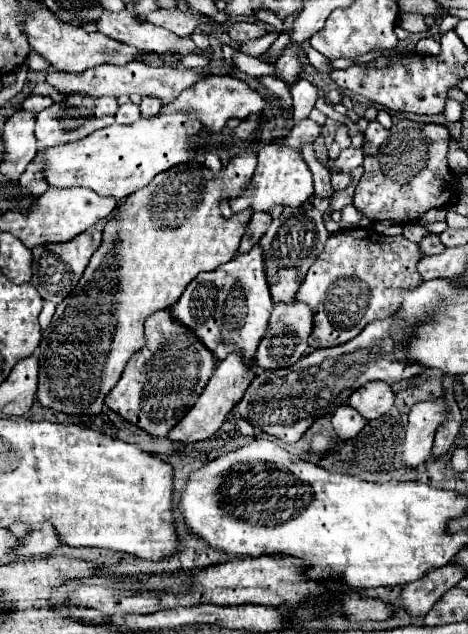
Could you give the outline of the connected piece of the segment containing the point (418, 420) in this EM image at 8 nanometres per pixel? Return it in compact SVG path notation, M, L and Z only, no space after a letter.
M444 397L420 401L410 409L410 423L404 437L404 461L408 467L418 467L432 457L432 443L436 429L444 425L448 415L448 403Z

